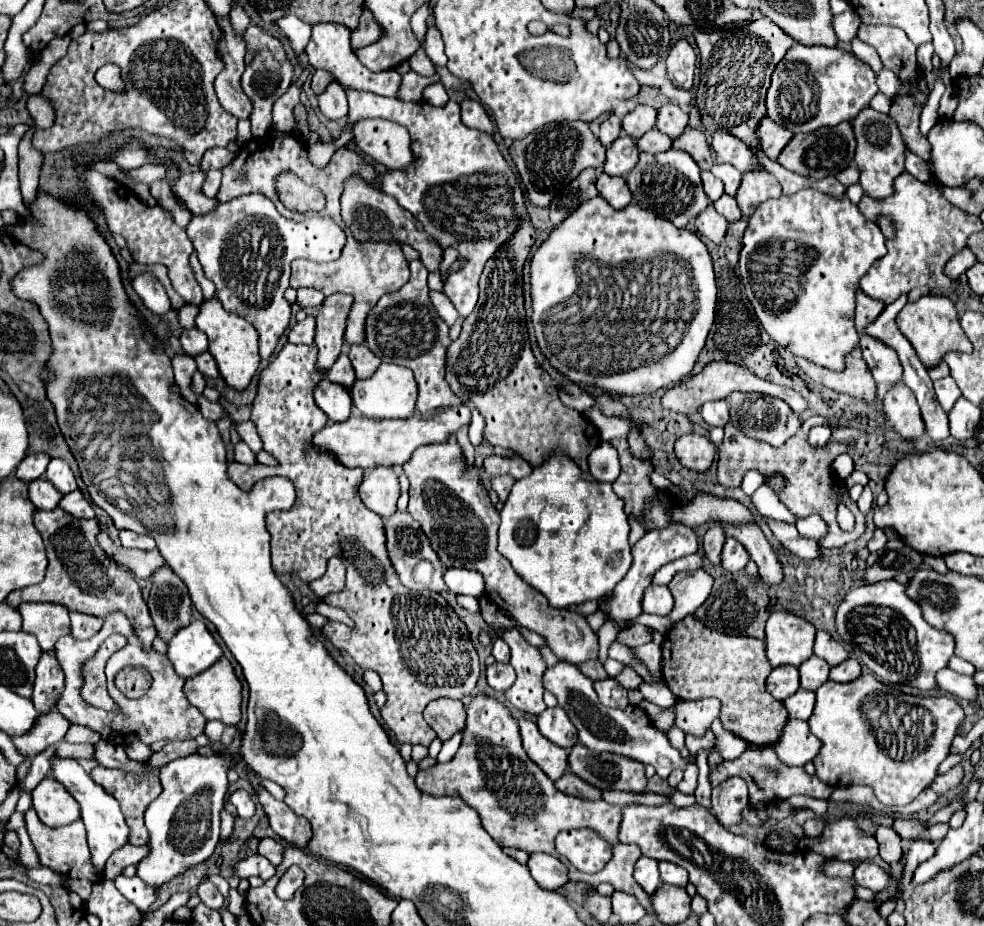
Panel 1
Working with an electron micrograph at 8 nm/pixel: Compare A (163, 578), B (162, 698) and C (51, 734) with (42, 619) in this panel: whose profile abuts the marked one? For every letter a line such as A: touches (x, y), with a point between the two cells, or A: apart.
A: apart
B: touches (58, 639)
C: apart

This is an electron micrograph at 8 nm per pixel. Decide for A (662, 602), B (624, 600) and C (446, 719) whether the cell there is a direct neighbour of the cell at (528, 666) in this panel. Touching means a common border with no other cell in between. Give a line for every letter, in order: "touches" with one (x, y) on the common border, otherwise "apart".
A: apart
B: apart
C: apart

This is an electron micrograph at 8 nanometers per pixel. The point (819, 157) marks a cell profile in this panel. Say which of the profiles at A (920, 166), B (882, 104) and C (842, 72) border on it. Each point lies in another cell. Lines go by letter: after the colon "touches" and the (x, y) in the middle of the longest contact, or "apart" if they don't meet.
A: apart
B: apart
C: touches (823, 126)

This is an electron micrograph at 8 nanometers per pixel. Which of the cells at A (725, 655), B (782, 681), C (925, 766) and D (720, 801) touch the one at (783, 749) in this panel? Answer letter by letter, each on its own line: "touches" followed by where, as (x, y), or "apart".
A: touches (781, 734)
B: apart
C: touches (817, 737)
D: apart

